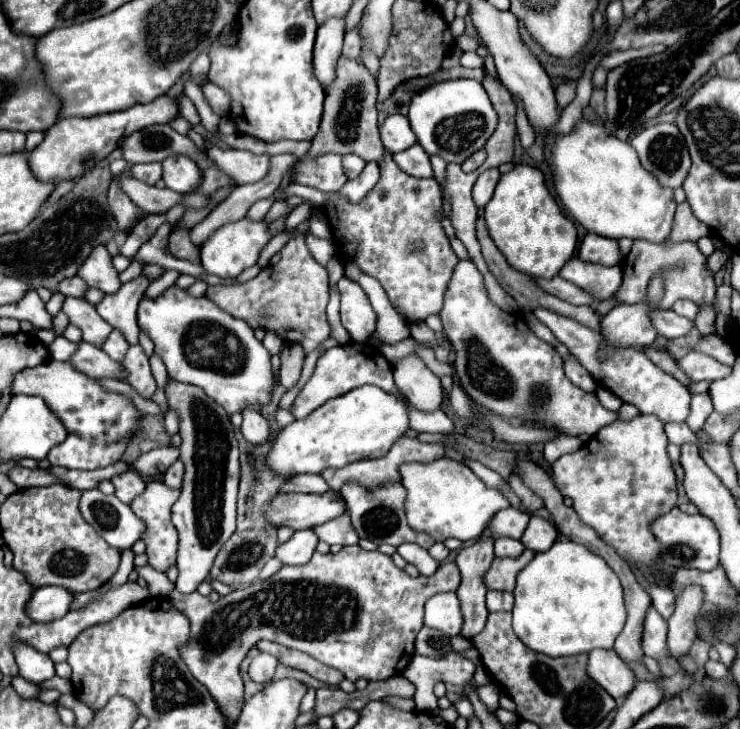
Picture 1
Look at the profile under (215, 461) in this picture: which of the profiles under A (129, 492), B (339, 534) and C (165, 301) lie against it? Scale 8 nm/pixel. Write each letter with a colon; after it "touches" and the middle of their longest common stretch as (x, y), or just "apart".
A: apart
B: apart
C: touches (203, 391)

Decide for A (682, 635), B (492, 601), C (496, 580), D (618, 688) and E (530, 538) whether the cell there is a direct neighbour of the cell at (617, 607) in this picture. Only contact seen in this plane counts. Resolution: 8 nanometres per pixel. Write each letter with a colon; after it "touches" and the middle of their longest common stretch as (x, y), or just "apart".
A: apart
B: touches (513, 602)
C: touches (521, 570)
D: touches (601, 648)
E: touches (547, 550)

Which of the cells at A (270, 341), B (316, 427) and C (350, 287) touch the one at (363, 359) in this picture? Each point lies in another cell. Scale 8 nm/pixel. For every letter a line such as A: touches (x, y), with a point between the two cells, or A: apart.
A: apart
B: touches (346, 393)
C: touches (359, 342)

